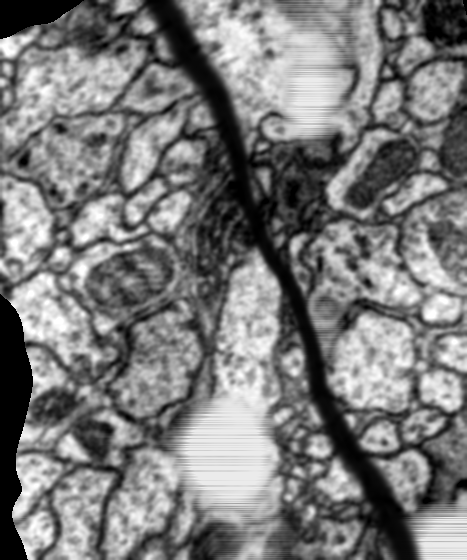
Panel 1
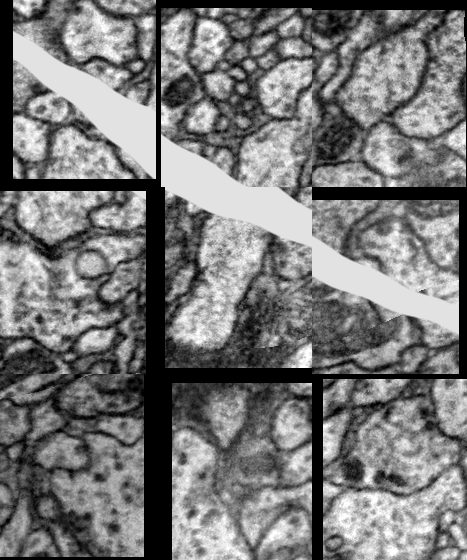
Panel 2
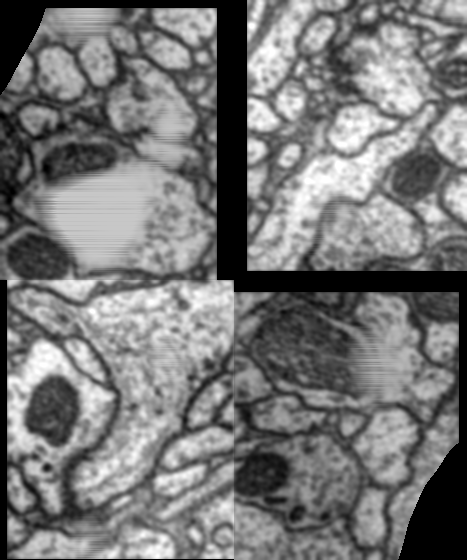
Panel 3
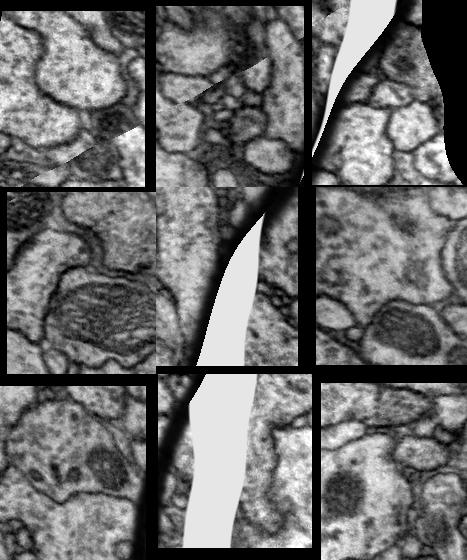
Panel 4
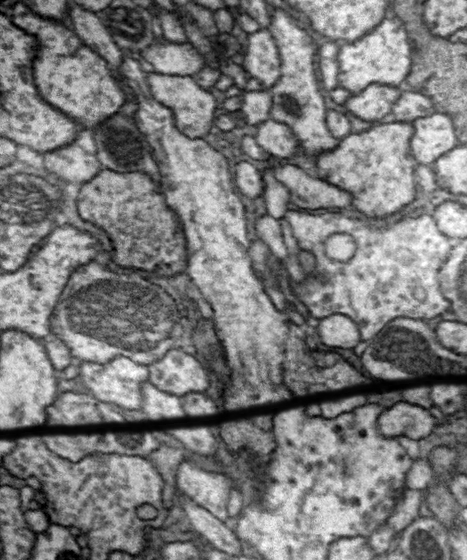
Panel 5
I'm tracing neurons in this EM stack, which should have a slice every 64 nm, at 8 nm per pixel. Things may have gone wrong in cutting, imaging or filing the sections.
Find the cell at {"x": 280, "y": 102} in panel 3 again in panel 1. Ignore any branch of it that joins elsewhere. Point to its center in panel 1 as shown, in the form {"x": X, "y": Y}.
{"x": 319, "y": 446}

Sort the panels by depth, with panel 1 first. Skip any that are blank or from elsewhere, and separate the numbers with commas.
1, 2, 5, 4, 3

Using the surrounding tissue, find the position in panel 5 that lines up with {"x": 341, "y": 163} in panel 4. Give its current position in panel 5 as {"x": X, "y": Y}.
{"x": 366, "y": 178}

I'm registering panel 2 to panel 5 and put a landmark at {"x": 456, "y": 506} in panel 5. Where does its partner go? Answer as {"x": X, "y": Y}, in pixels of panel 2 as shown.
{"x": 4, "y": 527}

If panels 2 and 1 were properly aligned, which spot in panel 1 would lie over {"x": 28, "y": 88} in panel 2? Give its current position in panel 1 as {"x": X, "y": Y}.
{"x": 452, "y": 436}

